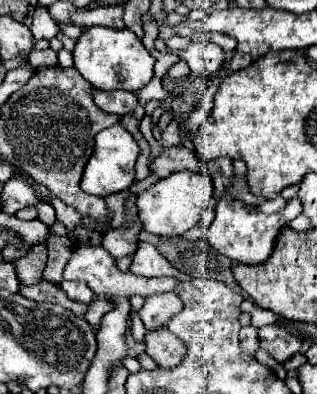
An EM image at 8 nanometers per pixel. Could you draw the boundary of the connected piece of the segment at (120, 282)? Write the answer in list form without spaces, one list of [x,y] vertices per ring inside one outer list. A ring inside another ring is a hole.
[[[85,245],[73,247],[73,253],[71,253],[71,257],[65,265],[63,277],[71,279],[71,281],[85,281],[97,297],[111,297],[111,295],[117,295],[117,297],[131,297],[131,295],[149,297],[153,293],[173,291],[179,285],[179,281],[173,279],[173,277],[147,279],[147,277],[137,277],[133,273],[123,273],[123,271],[117,269],[115,259],[111,257],[111,253],[107,253],[103,247],[85,247]]]

